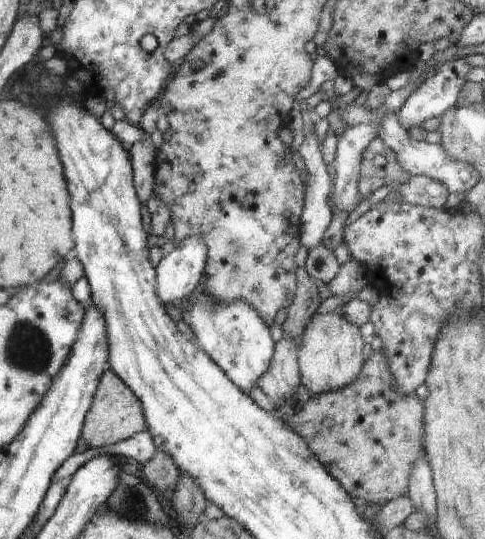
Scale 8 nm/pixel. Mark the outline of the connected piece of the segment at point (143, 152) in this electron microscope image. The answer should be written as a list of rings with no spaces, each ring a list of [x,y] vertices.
[[[144,131],[143,140],[130,145],[129,151],[132,154],[131,168],[133,168],[133,186],[137,198],[142,204],[146,204],[153,193],[153,175],[155,174],[156,148],[151,138],[151,133]]]

